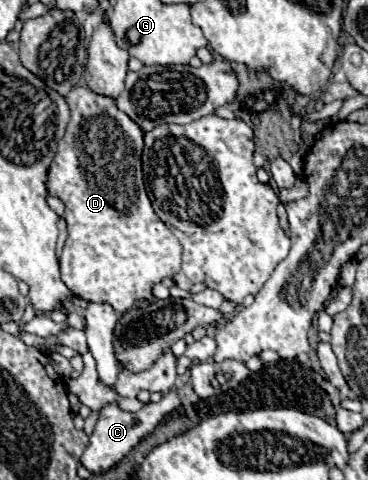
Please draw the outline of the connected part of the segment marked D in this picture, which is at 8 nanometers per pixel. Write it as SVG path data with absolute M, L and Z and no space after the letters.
M74 86L66 94L66 102L72 116L46 176L48 194L60 198L66 206L64 220L68 226L68 240L60 258L62 282L74 296L94 304L110 304L116 314L124 314L136 306L136 302L150 300L154 284L180 272L182 246L170 228L156 216L146 194L140 160L144 130L116 106L114 98L96 94L84 86Z

